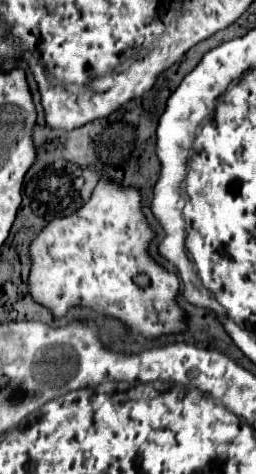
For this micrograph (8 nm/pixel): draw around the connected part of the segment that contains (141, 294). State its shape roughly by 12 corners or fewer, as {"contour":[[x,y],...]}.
{"contour":[[101,180],[33,240],[29,290],[143,338],[185,328],[135,188]]}

